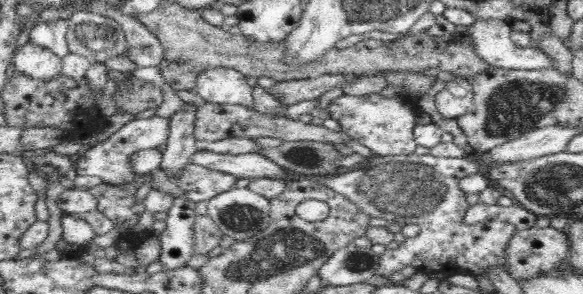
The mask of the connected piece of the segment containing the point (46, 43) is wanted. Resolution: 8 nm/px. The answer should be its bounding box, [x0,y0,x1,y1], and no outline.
[28,20,69,58]

